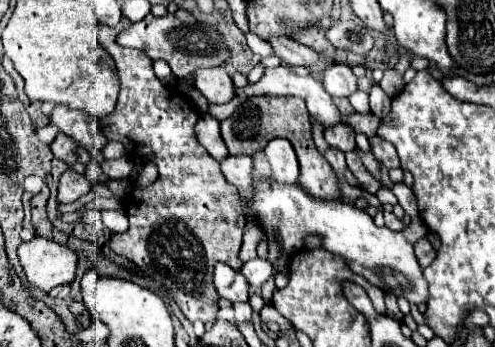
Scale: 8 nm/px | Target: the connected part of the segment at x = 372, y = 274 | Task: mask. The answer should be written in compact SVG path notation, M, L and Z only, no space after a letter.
M256 177L254 193L248 207L256 211L266 233L272 229L280 231L280 241L288 253L304 247L306 233L318 233L324 237L322 247L342 255L354 273L360 273L372 285L382 291L394 293L396 297L408 299L408 303L422 305L428 301L428 283L422 275L422 267L414 255L414 243L426 237L428 227L420 217L414 217L402 231L374 225L372 217L344 201L314 201L298 185L278 185L276 181L262 181Z

